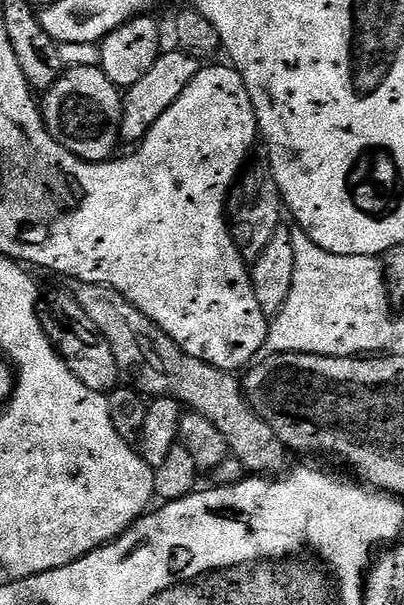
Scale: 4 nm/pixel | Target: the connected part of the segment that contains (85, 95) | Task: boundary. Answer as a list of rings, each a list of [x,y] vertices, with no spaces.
[[[73,66],[64,69],[63,75],[42,95],[41,113],[47,130],[65,147],[70,154],[82,162],[106,162],[116,153],[115,145],[120,145],[119,125],[123,119],[123,94],[114,86],[99,66]]]

